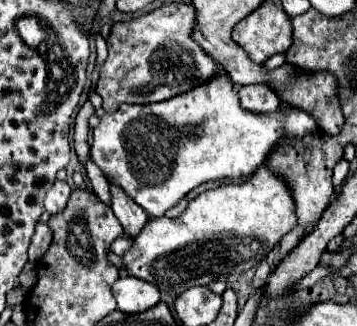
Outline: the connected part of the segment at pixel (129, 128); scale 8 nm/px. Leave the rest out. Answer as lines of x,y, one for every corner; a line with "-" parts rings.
217,65
215,75
203,85
193,87
187,93
175,95
167,101
151,105
123,105
115,115
103,115
101,123
93,129
91,157
97,167
123,191
141,205
151,217
163,217
167,209
179,203
191,189
207,181
219,179
249,179
267,157
285,139
303,139
305,135
319,133
315,117
299,107
281,107
273,113
251,113
241,107
237,87
229,79
227,71

